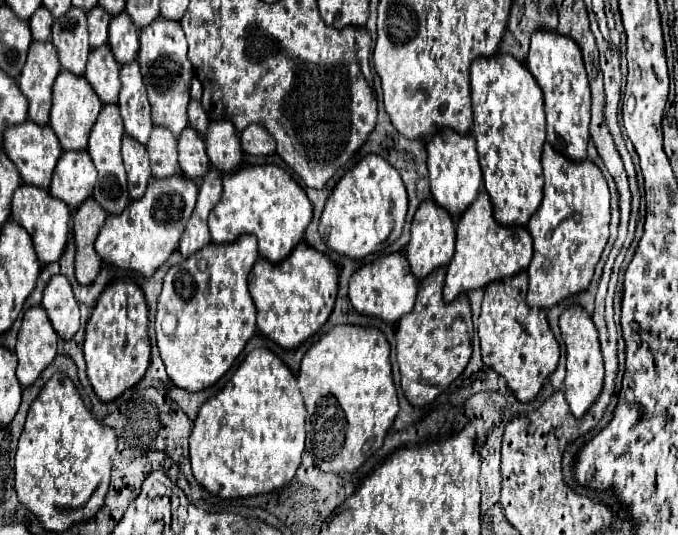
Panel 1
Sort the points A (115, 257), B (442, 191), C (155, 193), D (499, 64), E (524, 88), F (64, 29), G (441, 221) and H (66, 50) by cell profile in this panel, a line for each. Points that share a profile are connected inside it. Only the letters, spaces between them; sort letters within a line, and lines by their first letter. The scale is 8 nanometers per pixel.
A C
B
D E
F H
G

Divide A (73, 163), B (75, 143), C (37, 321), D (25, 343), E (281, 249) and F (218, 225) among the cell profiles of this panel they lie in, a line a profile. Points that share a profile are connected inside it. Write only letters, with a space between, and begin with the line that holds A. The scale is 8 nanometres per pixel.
A
B
C D
E F

